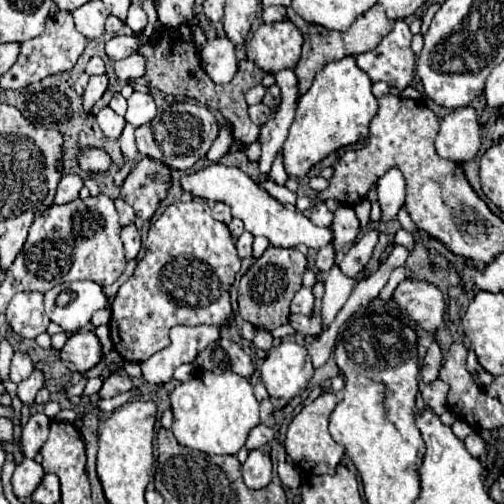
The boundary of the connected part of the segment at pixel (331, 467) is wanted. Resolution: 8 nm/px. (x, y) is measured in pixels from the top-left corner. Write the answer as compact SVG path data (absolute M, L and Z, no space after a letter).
M324 393L312 403L308 403L288 425L288 433L284 439L286 453L292 457L292 461L310 475L332 475L336 471L336 465L340 463L344 455L344 447L338 445L332 435L328 433L328 417L338 405L338 397L334 393Z

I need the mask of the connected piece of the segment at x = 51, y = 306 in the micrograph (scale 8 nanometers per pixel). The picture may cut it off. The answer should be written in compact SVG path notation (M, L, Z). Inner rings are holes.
M66 281L44 295L44 305L54 323L68 333L76 333L90 323L98 309L108 307L108 301L102 287L94 281Z

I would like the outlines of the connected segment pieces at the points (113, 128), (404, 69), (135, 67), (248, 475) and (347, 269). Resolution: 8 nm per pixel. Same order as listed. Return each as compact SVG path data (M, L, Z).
M102 107L98 113L96 113L96 121L100 125L100 129L104 131L106 137L110 139L118 139L122 129L124 129L124 117L120 117L118 113L114 113L110 107Z
M396 21L394 29L372 51L360 53L356 63L372 81L386 81L390 87L406 89L414 75L416 55L410 49L412 33L406 21Z
M130 55L130 57L114 63L114 71L116 71L118 79L124 83L142 77L144 69L146 69L146 59L142 55Z
M250 451L246 463L242 465L242 479L250 489L264 489L272 477L270 457L262 451Z
M368 231L364 233L344 255L344 259L340 261L340 269L348 275L348 277L356 277L368 263L374 245L378 243L378 231Z

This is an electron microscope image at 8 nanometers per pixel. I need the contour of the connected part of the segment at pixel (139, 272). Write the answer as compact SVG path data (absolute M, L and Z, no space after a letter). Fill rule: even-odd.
M206 201L168 205L150 225L146 253L134 275L120 285L112 303L110 339L124 361L142 363L156 351L168 347L168 331L174 325L226 327L234 317L228 291L240 271L230 231L212 217Z

